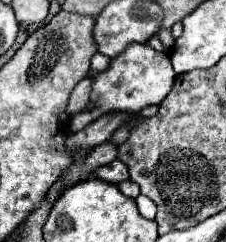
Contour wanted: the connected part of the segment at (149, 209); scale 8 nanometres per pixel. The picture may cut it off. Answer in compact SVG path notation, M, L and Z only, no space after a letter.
M138 196L136 198L136 204L138 204L138 210L140 210L140 214L142 216L146 216L146 218L154 218L154 214L156 214L156 206L154 206L154 202L150 200L150 198L146 198L146 196Z

